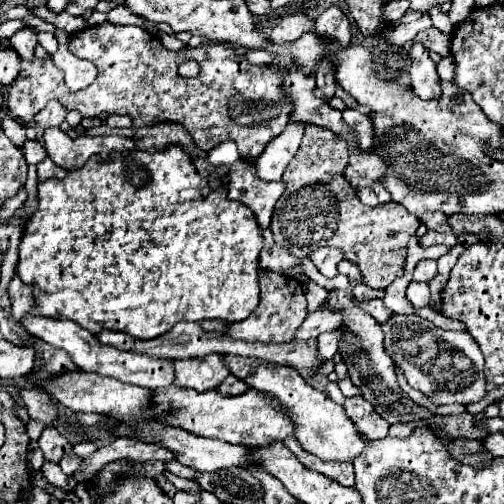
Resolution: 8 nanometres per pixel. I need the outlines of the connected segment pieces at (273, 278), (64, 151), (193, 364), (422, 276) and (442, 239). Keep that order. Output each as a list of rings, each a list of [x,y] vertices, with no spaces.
[[[271,270],[259,272],[259,284],[261,284],[261,302],[257,310],[245,318],[243,322],[235,322],[229,326],[229,336],[235,340],[259,340],[263,344],[279,344],[293,340],[297,328],[303,324],[307,316],[307,302],[305,294],[301,292],[301,284],[293,278],[285,278],[283,274],[275,274]]]
[[[49,128],[45,130],[45,148],[47,156],[57,166],[77,170],[95,154],[107,160],[111,152],[135,150],[135,144],[121,136],[79,136],[77,140],[71,140],[61,128]]]
[[[209,354],[205,358],[189,358],[175,360],[175,384],[183,388],[193,388],[199,392],[207,392],[217,388],[229,374],[227,366],[219,354]]]
[[[421,260],[421,262],[415,266],[413,280],[415,280],[415,282],[429,282],[435,274],[437,274],[437,262],[435,262],[435,260]]]
[[[427,232],[421,240],[421,246],[427,248],[427,246],[433,246],[433,244],[447,244],[451,246],[453,244],[453,234],[439,234],[439,232]]]

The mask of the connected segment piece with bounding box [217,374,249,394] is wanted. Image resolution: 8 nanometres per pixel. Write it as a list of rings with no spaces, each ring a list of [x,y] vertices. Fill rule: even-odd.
[[[233,374],[217,388],[221,394],[243,394],[243,392],[247,392],[247,388],[249,386],[243,386],[243,382],[239,382]]]

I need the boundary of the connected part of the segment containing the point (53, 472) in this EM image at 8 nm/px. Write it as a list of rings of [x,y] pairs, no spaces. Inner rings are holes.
[[[44,461],[42,465],[42,473],[48,482],[54,486],[61,488],[65,491],[70,491],[68,488],[68,477],[67,475],[61,470],[59,464]]]

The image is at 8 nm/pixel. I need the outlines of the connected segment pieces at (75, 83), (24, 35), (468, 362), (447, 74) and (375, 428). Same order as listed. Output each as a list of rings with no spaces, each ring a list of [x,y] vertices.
[[[58,29],[55,32],[55,36],[58,41],[58,50],[55,54],[50,55],[53,63],[63,72],[65,72],[65,82],[71,90],[81,90],[81,88],[87,88],[95,76],[97,76],[97,70],[91,62],[87,60],[81,60],[77,56],[74,56],[69,52],[68,44],[70,41],[70,34],[64,30]]]
[[[29,26],[17,30],[11,38],[11,44],[15,46],[17,54],[23,58],[23,60],[31,60],[33,58],[33,50],[37,46],[37,32]]]
[[[391,316],[387,324],[381,326],[385,334],[385,348],[389,356],[403,368],[407,382],[411,388],[423,392],[433,404],[445,406],[445,404],[473,404],[479,402],[487,390],[485,390],[485,376],[483,376],[483,354],[479,350],[479,344],[471,338],[467,332],[451,332],[441,330],[429,320],[423,320],[419,316]]]
[[[445,56],[445,58],[437,64],[437,72],[439,72],[441,80],[453,82],[453,78],[455,78],[455,58],[453,58],[453,56]]]
[[[347,398],[345,412],[355,424],[357,434],[361,434],[367,440],[379,440],[387,436],[389,424],[375,412],[375,408],[363,400],[363,398]]]

